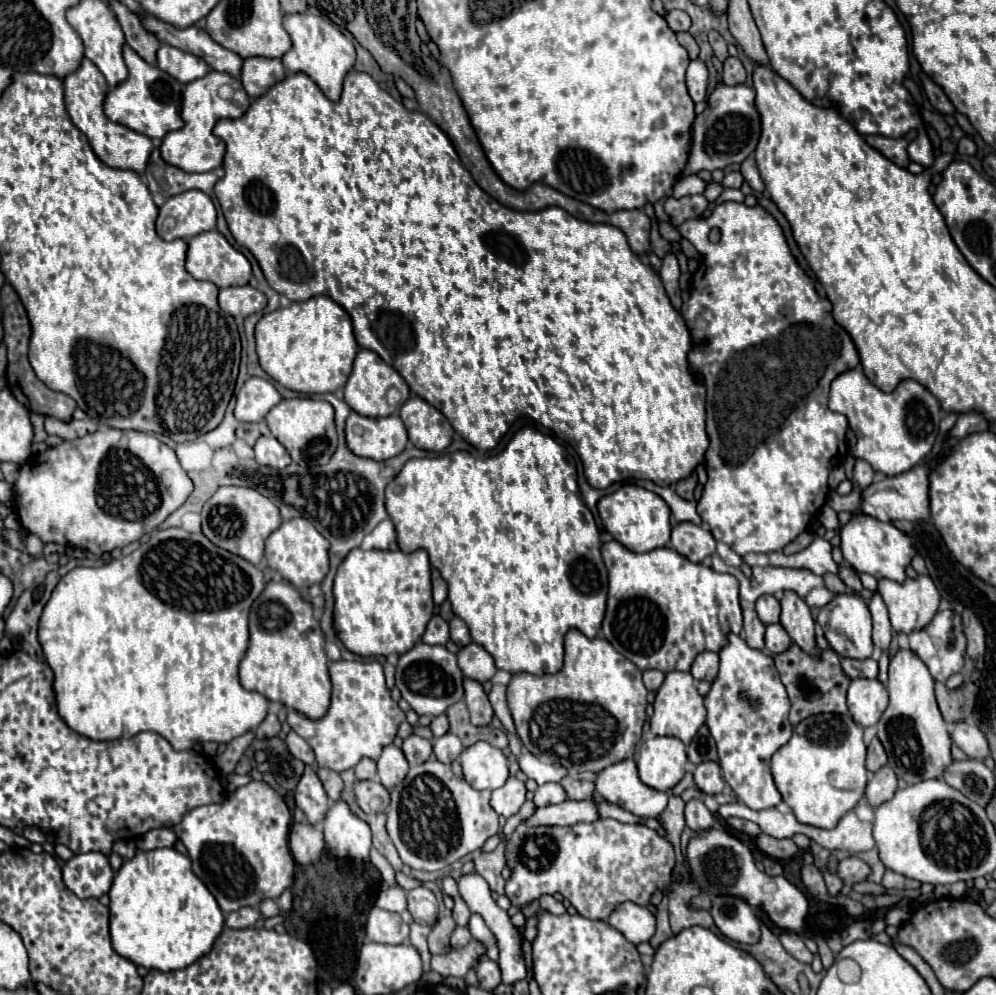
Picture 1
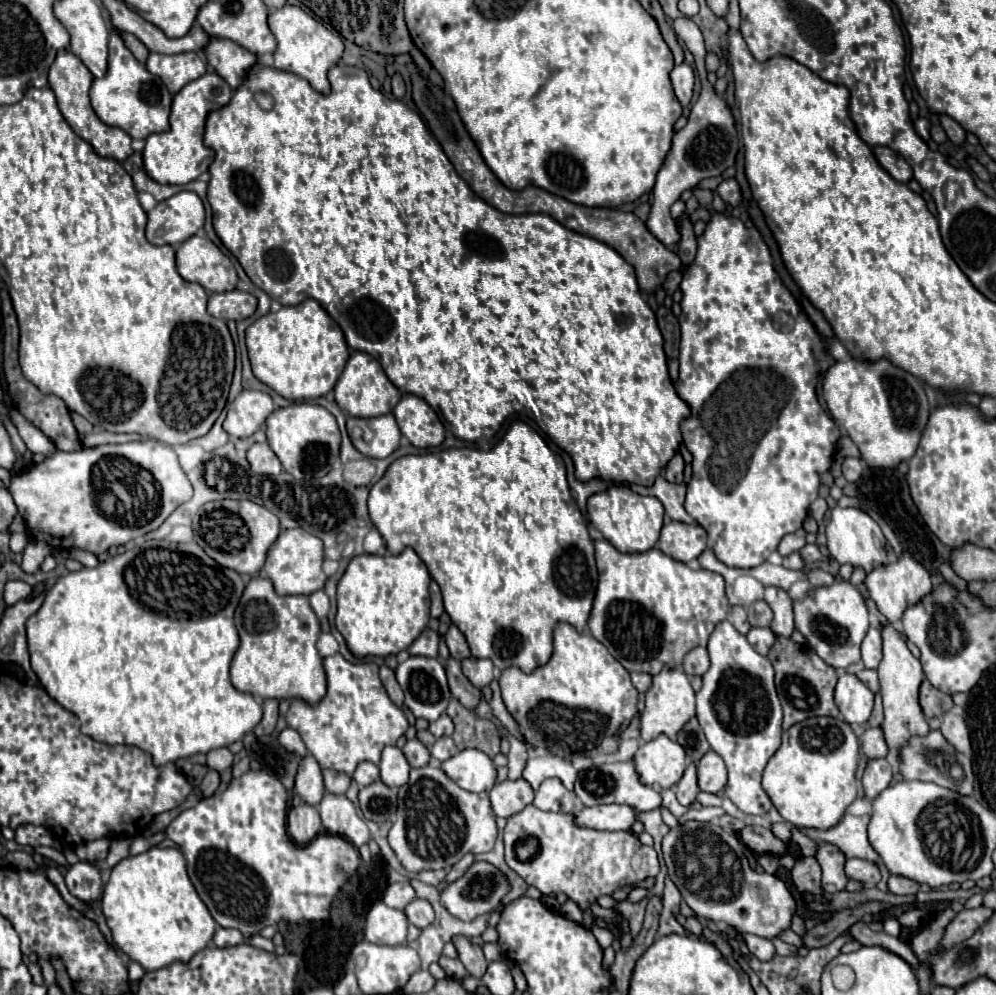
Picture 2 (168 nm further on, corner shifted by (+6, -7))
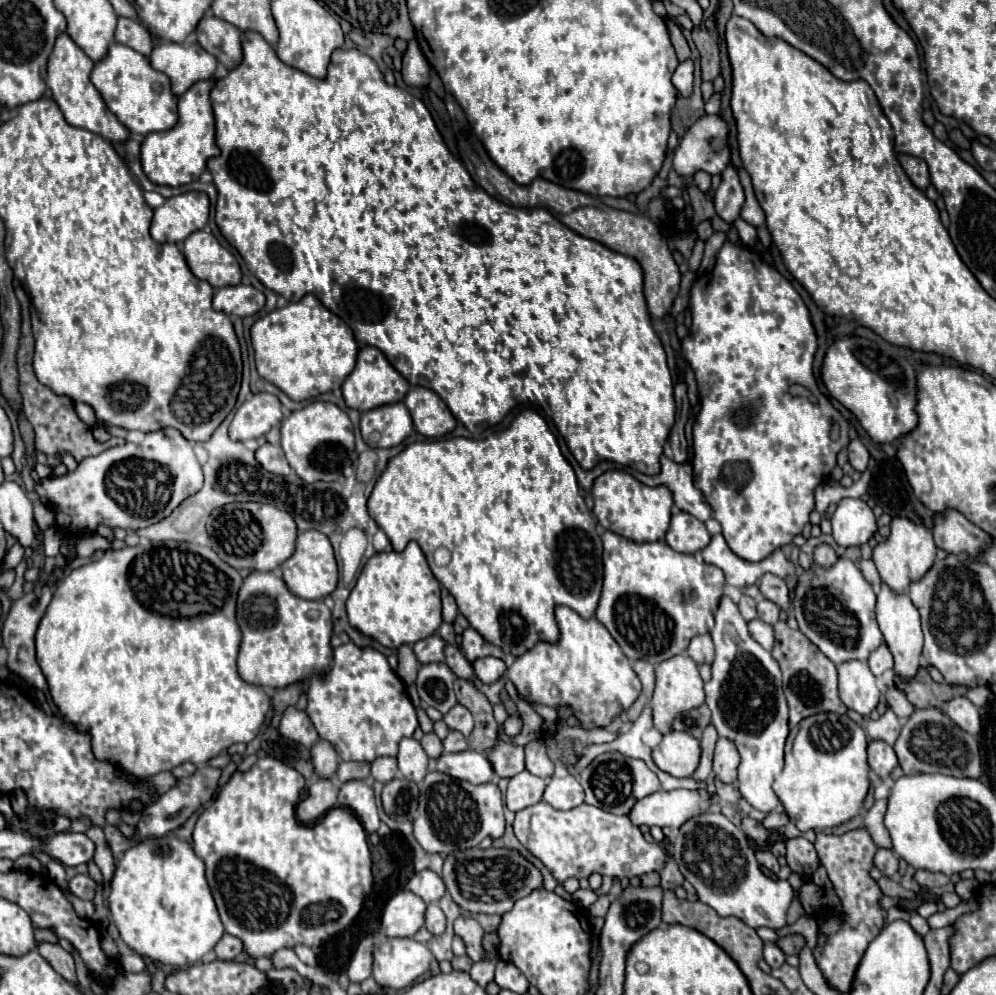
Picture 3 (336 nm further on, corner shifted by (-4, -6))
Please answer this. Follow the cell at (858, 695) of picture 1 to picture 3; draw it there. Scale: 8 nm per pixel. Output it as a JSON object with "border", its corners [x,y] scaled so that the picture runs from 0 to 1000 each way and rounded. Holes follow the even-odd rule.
{"border":[[[851,663],[841,669],[841,697],[849,712],[871,720],[884,704],[880,681],[865,663]]]}

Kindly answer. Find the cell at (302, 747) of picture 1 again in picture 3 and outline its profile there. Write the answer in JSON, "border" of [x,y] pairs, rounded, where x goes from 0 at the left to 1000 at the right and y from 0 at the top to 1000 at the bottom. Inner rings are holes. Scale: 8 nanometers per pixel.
{"border":[[[289,710],[289,714],[285,714],[285,718],[281,720],[279,736],[305,750],[319,746],[319,736],[313,730],[313,724],[307,720],[307,716],[297,714],[297,710]]]}

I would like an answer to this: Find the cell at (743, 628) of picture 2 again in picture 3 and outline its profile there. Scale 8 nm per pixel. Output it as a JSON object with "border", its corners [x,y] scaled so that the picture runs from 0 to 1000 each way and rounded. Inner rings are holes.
{"border":[[[745,599],[743,605],[741,605],[741,611],[743,611],[743,617],[747,623],[755,623],[759,621],[759,603],[753,601],[753,599]]]}

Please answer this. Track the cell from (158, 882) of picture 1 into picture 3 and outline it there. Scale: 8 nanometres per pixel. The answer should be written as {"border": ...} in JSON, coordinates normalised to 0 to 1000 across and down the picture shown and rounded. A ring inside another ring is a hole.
{"border":[[[175,838],[147,842],[124,856],[110,884],[108,913],[120,943],[137,959],[169,971],[201,967],[225,939],[205,882],[205,866],[195,858],[191,846]]]}

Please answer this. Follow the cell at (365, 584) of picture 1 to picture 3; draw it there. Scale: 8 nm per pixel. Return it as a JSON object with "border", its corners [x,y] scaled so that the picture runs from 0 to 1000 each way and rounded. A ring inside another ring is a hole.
{"border":[[[412,545],[404,555],[380,555],[363,571],[357,589],[353,591],[347,603],[349,623],[363,637],[380,643],[388,651],[402,651],[404,647],[416,647],[424,641],[434,639],[444,627],[444,609],[442,609],[442,585],[436,581],[430,571],[428,559],[418,545]]]}

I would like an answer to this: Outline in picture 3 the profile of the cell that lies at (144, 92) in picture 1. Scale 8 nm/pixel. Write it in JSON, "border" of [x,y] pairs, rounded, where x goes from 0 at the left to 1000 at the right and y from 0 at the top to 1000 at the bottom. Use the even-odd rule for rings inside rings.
{"border":[[[118,42],[110,44],[106,56],[94,64],[90,80],[102,94],[110,113],[116,115],[116,119],[131,131],[131,135],[147,137],[151,133],[171,131],[179,121],[177,98],[171,90],[169,76],[155,70],[149,58],[131,46]]]}

